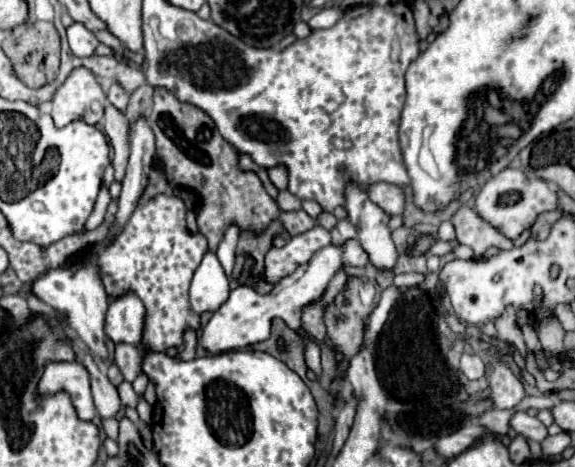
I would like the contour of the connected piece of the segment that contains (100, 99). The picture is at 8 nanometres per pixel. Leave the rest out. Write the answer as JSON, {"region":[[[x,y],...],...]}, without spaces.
{"region":[[[77,68],[53,94],[51,118],[57,128],[73,120],[97,124],[103,118],[107,96],[87,68]]]}

